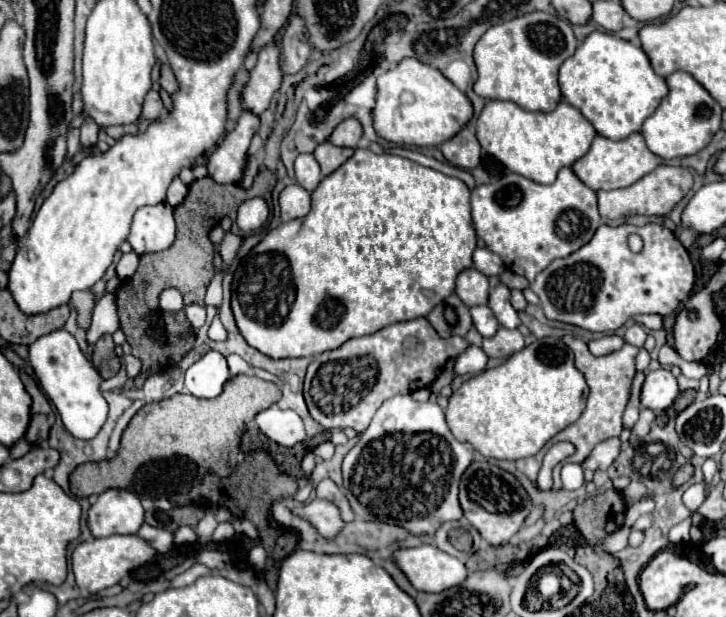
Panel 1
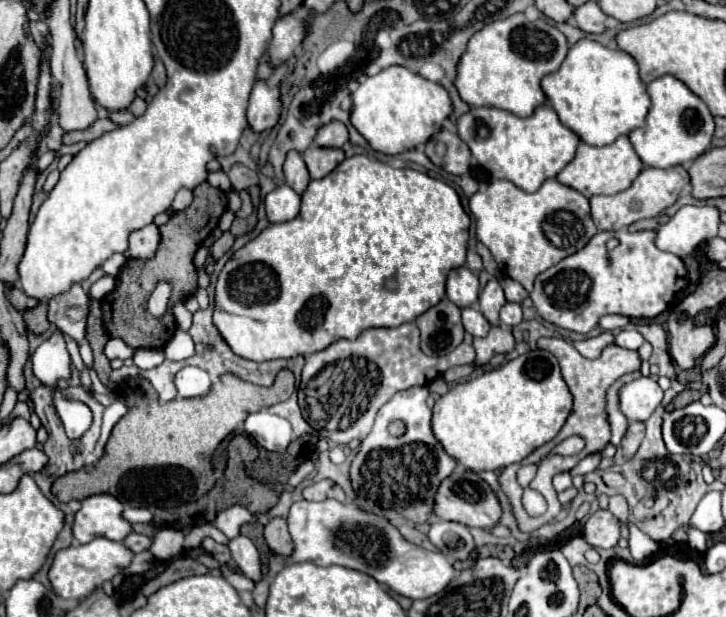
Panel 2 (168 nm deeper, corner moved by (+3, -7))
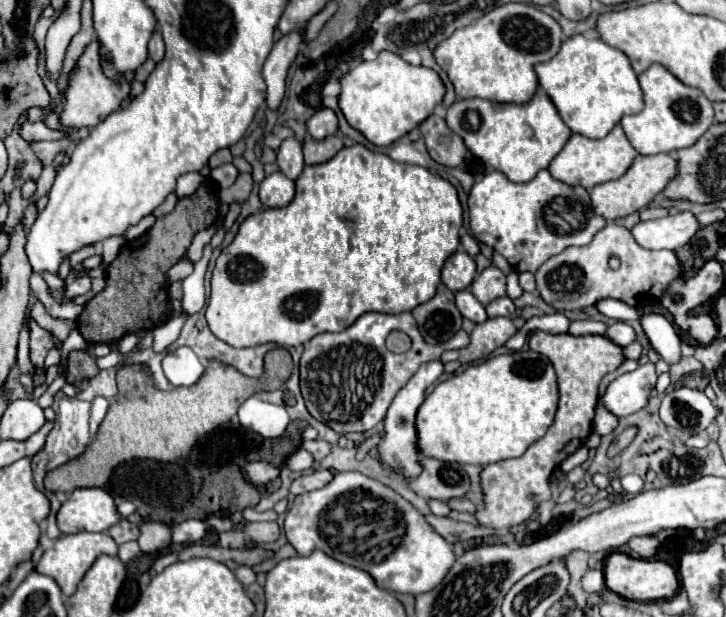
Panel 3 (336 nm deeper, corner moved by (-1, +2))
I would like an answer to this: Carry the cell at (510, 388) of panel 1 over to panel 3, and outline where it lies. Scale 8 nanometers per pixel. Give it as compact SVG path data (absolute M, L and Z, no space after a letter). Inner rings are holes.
M516 351L516 353L506 353L506 355L496 355L496 357L490 357L488 361L482 361L480 365L470 365L466 371L458 373L458 375L452 375L450 379L442 381L436 385L436 389L426 395L424 403L420 405L418 413L416 413L416 447L420 449L422 455L426 457L434 457L434 459L440 459L440 461L456 461L456 463L472 463L472 465L488 465L488 463L496 463L496 461L502 461L502 459L510 459L510 457L520 457L534 441L538 441L546 429L552 425L554 421L554 413L556 413L556 407L558 407L558 385L556 385L556 373L554 373L554 367L552 363L540 355L540 353L534 353L534 351Z

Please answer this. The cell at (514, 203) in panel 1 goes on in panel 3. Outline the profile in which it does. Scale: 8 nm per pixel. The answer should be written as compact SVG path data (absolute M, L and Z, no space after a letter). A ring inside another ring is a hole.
M546 169L528 183L512 183L500 171L484 175L468 195L468 213L472 235L480 243L504 255L516 271L530 273L570 245L588 245L606 225L606 219L592 211L584 187L556 181Z

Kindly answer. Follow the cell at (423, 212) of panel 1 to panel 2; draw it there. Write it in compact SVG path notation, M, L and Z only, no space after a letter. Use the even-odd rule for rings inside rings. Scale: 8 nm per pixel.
M362 154L346 158L328 176L320 180L310 180L306 192L302 194L302 210L294 220L282 222L282 224L270 224L254 240L250 240L244 248L234 252L234 256L226 262L216 282L214 324L220 330L222 338L228 342L228 346L238 356L254 360L254 362L268 362L268 360L278 360L278 358L308 356L308 354L328 348L332 342L342 340L342 338L356 340L368 328L394 328L406 322L414 322L420 314L424 314L424 310L436 306L436 302L444 298L448 272L464 266L466 244L470 236L468 230L470 230L470 216L464 212L458 192L446 182L430 178L428 174L422 174L412 168L392 168L384 162L370 160L368 156L362 156Z

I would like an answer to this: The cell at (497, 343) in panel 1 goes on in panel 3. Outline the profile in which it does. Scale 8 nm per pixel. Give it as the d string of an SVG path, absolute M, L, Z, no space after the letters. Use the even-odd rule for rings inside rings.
M494 317L486 319L484 323L478 323L474 331L470 333L470 345L464 349L454 349L448 353L442 353L440 361L460 361L460 363L476 363L484 357L488 357L494 349L502 347L512 335L516 333L516 327L510 317Z

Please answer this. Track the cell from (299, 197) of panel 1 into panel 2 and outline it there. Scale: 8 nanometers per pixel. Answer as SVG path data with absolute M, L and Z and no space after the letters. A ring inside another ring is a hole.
M282 184L266 196L264 206L270 222L288 222L300 212L300 196L288 184Z

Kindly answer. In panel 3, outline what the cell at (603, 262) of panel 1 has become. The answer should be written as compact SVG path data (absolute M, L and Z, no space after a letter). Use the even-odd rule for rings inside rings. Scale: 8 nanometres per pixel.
M608 223L592 243L584 247L568 247L556 257L550 257L536 273L536 289L540 297L558 311L580 311L594 305L598 299L620 299L632 307L660 301L668 283L680 277L680 263L674 251L642 249L626 227ZM618 257L620 267L610 269L608 259Z

